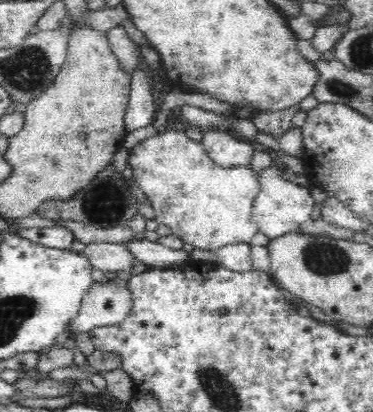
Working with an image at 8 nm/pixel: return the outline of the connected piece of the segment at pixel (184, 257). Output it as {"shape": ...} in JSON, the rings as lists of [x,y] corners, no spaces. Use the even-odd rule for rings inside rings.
{"shape":[[[147,239],[127,242],[125,247],[131,251],[136,260],[145,263],[149,268],[177,269],[178,266],[183,266],[185,262],[192,260],[190,254],[183,249],[174,250],[161,245],[157,241],[152,242]]]}

